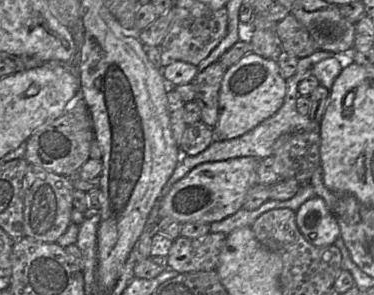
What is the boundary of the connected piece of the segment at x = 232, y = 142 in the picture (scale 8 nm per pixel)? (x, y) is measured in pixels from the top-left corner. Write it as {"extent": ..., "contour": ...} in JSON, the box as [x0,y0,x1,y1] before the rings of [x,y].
{"extent":[144,50,335,230],"contour":[[[317,50],[310,56],[300,58],[295,74],[286,80],[287,91],[286,91],[286,95],[285,95],[282,106],[274,115],[262,121],[259,125],[257,125],[252,130],[233,139],[215,139],[203,152],[195,156],[183,155],[179,163],[177,164],[176,168],[174,169],[171,177],[169,178],[169,180],[166,182],[165,186],[163,187],[158,200],[153,206],[147,218],[144,230],[149,230],[152,225],[157,225],[158,221],[160,220],[159,209],[161,206],[162,199],[166,196],[166,194],[170,191],[172,186],[177,181],[182,179],[185,175],[187,175],[193,168],[195,168],[199,164],[202,164],[205,162],[222,161],[222,160],[227,160],[230,158],[245,157],[245,156],[253,156],[260,160],[260,159],[273,155],[275,143],[281,136],[285,134],[291,134],[291,133],[295,133],[299,131],[319,131],[320,132],[320,123],[317,123],[311,120],[309,116],[301,115],[297,111],[296,101],[299,97],[298,84],[302,79],[311,75],[312,68],[314,67],[316,63],[318,63],[319,61],[323,59],[331,58],[333,56],[335,56],[335,54],[330,51]]]}

